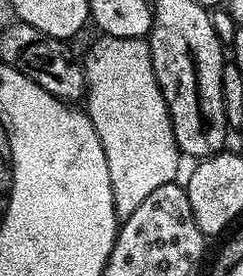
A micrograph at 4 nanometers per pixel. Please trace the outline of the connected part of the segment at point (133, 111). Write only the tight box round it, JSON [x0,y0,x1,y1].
[82,37,182,219]

